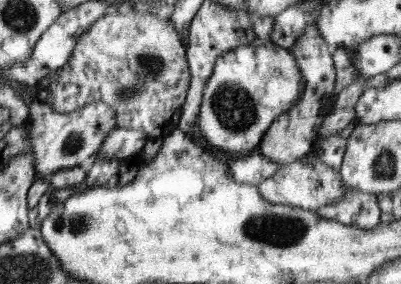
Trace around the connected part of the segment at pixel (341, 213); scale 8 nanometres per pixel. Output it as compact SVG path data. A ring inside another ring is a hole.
M345 186L345 196L341 202L323 206L316 212L327 220L337 220L341 224L363 228L363 230L371 230L380 222L377 196L347 186Z

